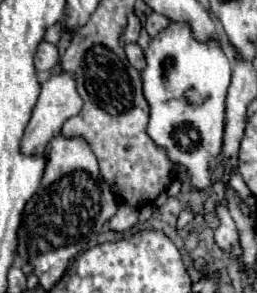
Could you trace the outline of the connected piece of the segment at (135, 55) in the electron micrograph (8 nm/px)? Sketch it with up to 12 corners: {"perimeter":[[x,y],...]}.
{"perimeter":[[137,43],[125,45],[129,63],[145,69],[145,55]]}

